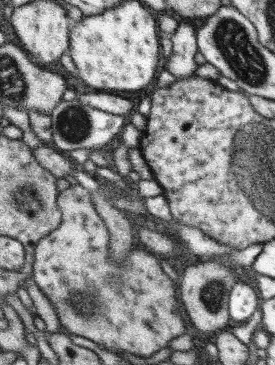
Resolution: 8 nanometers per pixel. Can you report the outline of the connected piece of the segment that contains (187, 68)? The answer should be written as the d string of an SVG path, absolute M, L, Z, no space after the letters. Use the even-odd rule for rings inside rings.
M179 19L178 29L170 36L172 53L170 58L166 59L166 70L176 76L177 80L193 77L199 68L195 62L195 56L199 52L196 36L194 26Z

